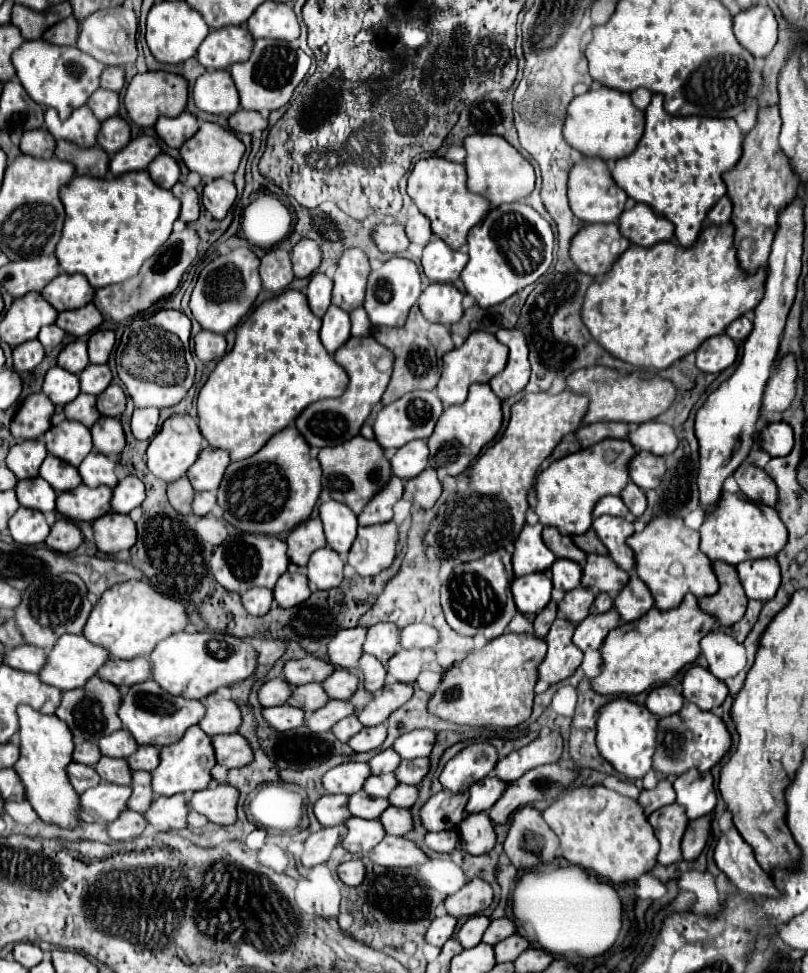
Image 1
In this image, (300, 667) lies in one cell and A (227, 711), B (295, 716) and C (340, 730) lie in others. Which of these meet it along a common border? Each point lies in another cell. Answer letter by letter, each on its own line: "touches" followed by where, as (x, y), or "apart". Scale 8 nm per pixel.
A: apart
B: apart
C: apart

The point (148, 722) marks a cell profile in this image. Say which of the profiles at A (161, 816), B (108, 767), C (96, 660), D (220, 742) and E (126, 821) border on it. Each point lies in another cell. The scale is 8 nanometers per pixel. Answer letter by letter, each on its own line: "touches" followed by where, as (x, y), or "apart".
A: apart
B: apart
C: apart
D: apart
E: apart

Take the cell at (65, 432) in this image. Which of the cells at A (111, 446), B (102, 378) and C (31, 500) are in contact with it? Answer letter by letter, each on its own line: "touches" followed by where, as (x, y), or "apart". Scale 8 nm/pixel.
A: touches (91, 437)
B: apart
C: apart

